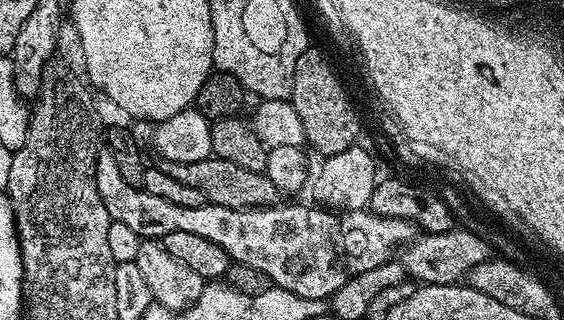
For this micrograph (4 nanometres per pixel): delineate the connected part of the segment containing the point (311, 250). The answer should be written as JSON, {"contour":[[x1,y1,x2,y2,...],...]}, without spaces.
{"contour":[[110,150,100,151,99,161,95,167,97,190,101,194,101,202,105,202,105,210,109,210,112,220,125,222,141,238,162,238,165,234,173,234,173,230,185,230,188,234,197,234,207,238,236,264,244,264,261,270,272,280,274,287,284,288,306,300,326,301,349,278,361,274,365,270,373,270,373,266,381,266,392,259,391,256,416,239,415,225,401,218,381,218,370,210,344,211,340,214,322,206,306,208,303,204,286,204,280,202,274,207,229,209,204,202,201,206,177,206,173,202,165,202,165,198,157,198,157,194,149,194,141,186,125,182,121,178,121,170,117,170,117,162]]}

